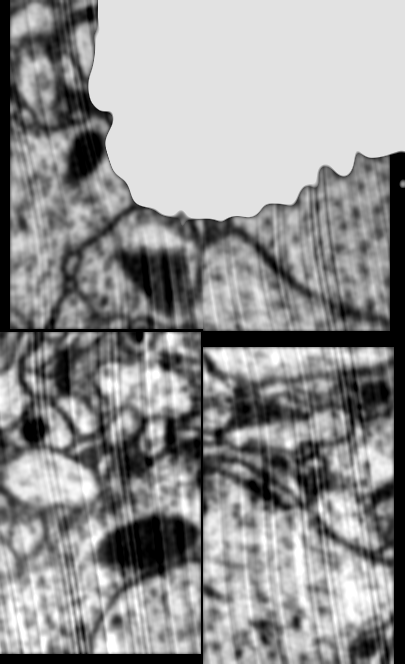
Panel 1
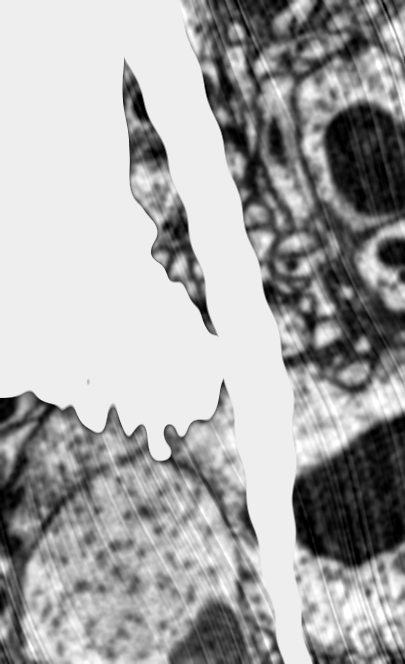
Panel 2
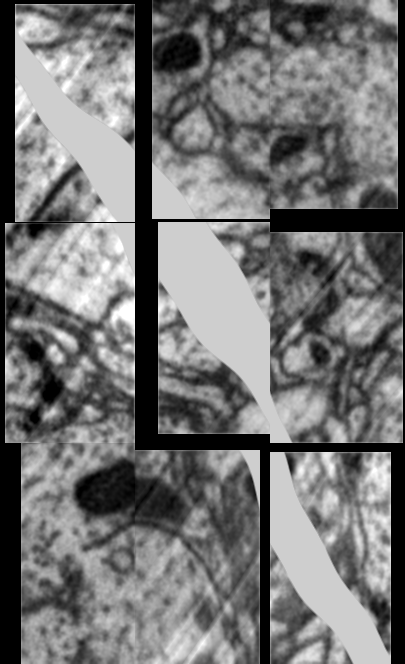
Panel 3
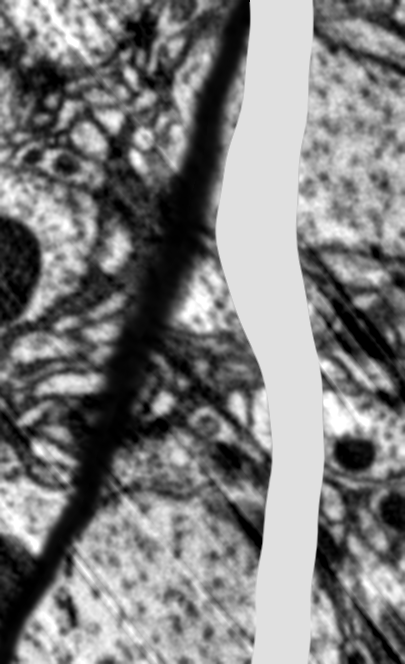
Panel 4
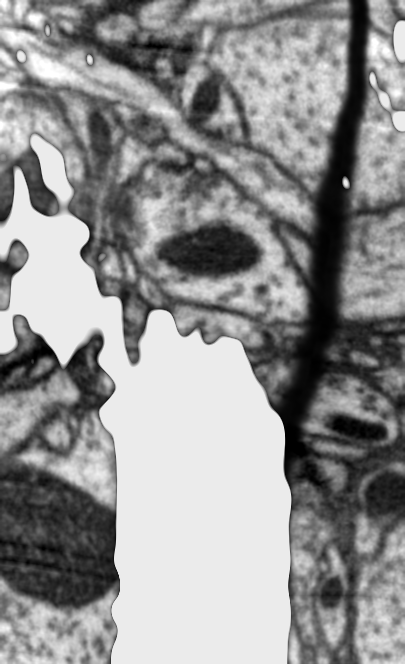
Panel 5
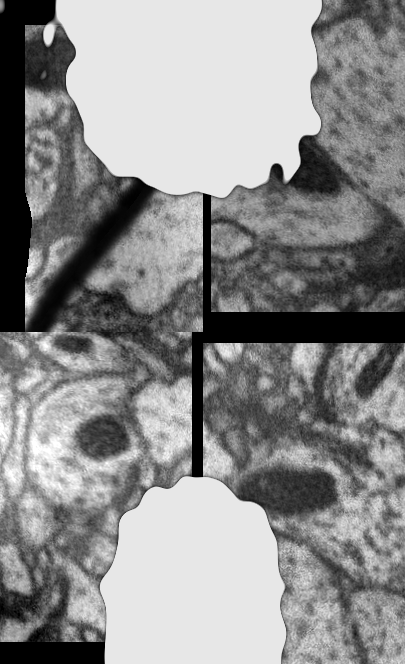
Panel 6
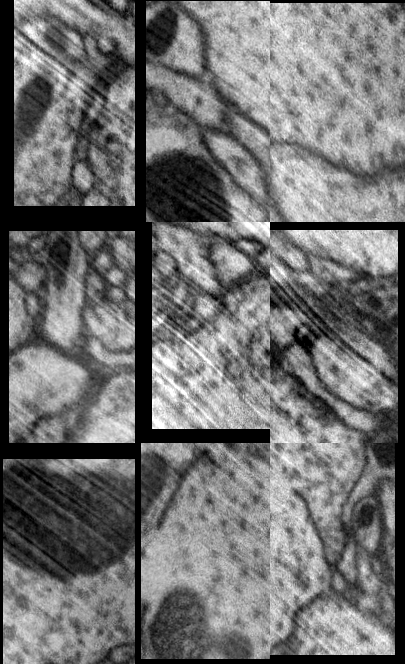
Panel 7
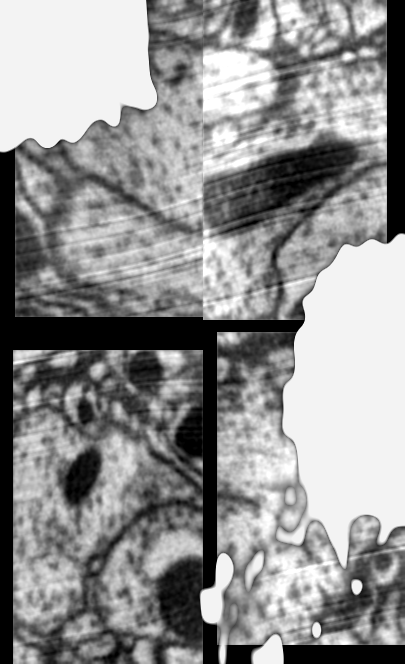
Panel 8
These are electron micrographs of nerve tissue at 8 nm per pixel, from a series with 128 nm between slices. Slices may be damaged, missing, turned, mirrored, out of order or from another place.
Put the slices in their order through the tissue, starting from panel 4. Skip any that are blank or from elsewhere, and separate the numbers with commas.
4, 2, 5, 7, 8, 1, 3, 6

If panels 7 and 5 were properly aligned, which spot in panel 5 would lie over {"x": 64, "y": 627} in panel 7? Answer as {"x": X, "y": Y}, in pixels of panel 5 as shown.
{"x": 57, "y": 646}

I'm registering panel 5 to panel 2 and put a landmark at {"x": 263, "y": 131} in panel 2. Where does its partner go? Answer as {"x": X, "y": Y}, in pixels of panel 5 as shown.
{"x": 115, "y": 176}

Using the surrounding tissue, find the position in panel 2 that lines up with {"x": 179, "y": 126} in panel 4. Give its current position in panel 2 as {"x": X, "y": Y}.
{"x": 209, "y": 39}

